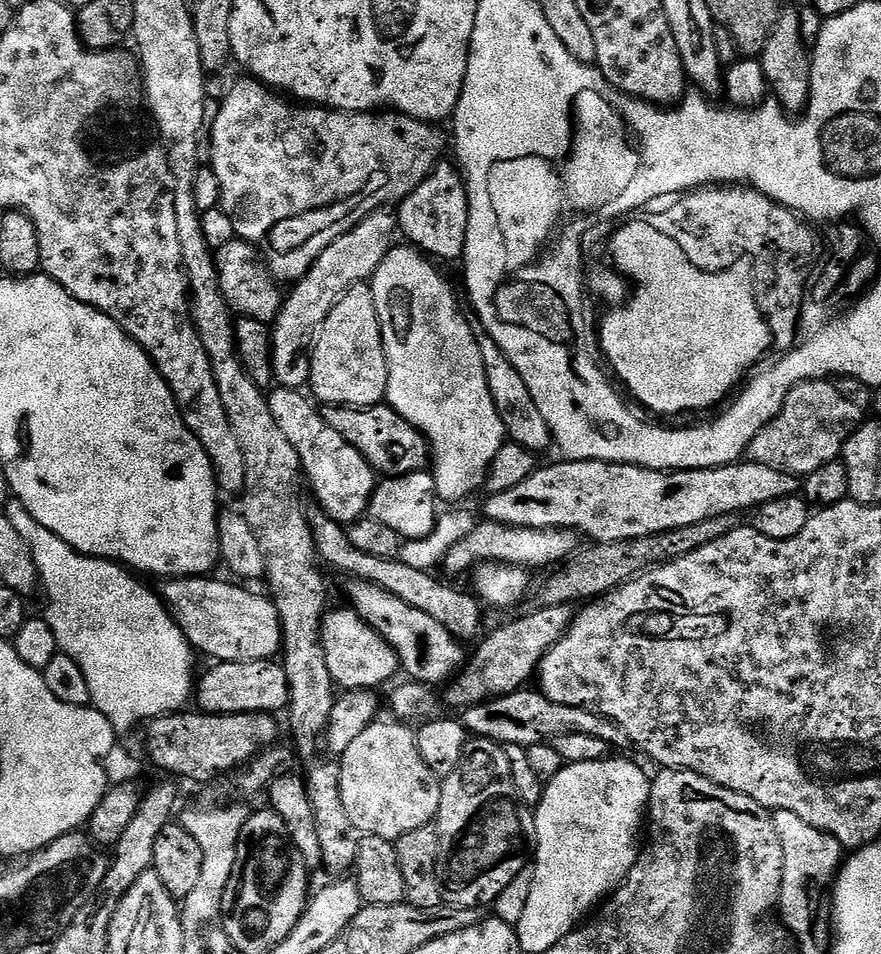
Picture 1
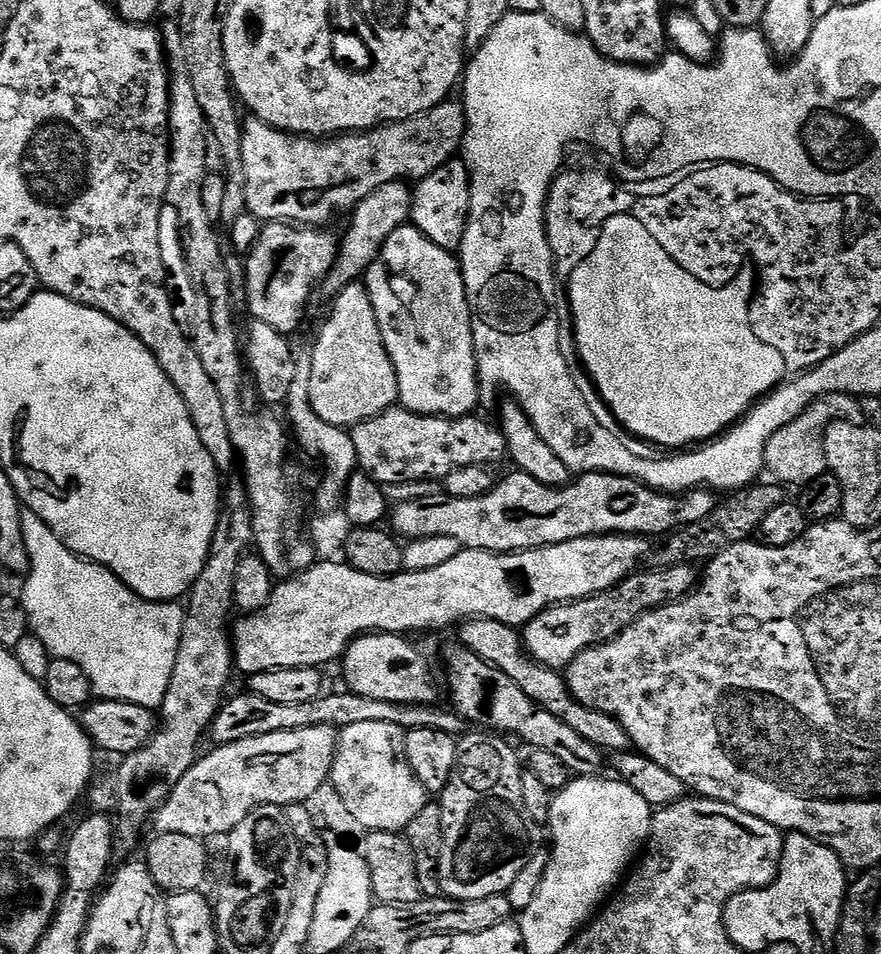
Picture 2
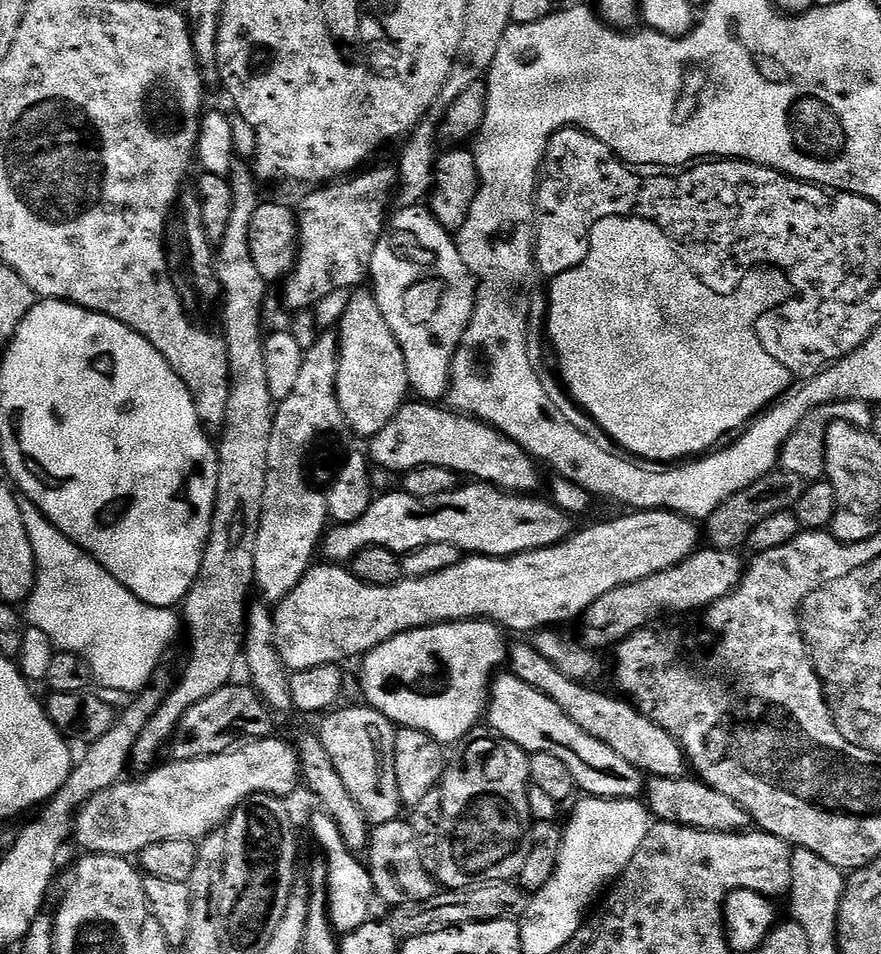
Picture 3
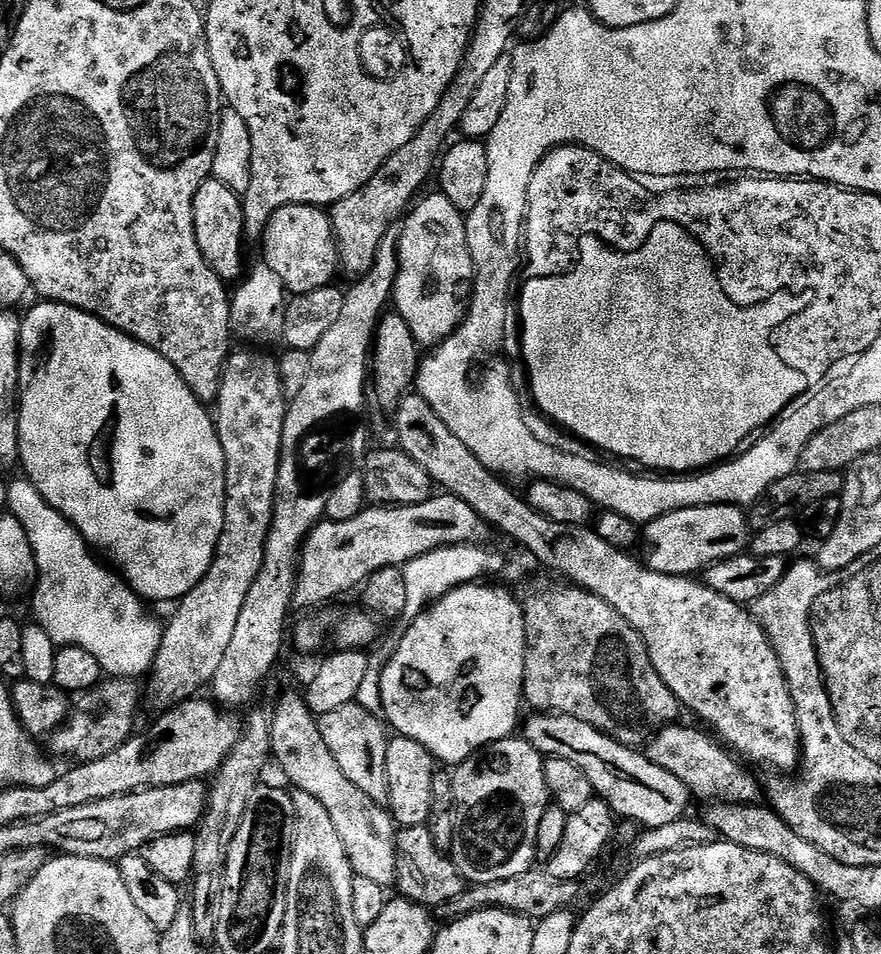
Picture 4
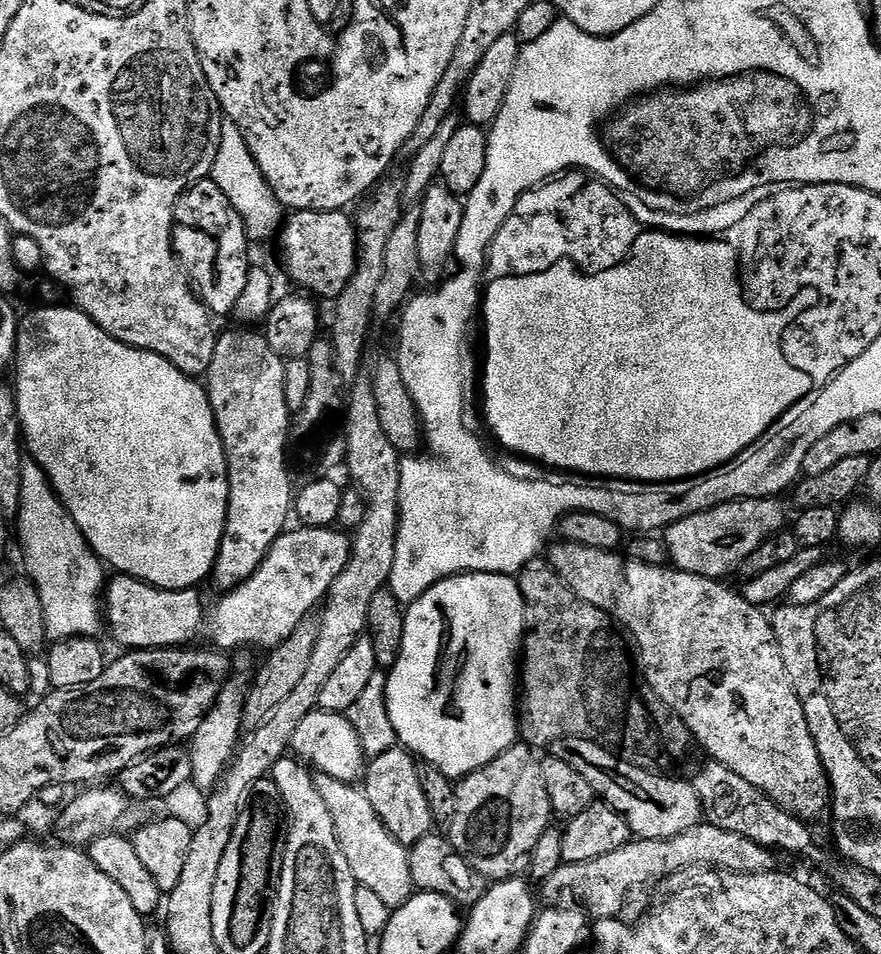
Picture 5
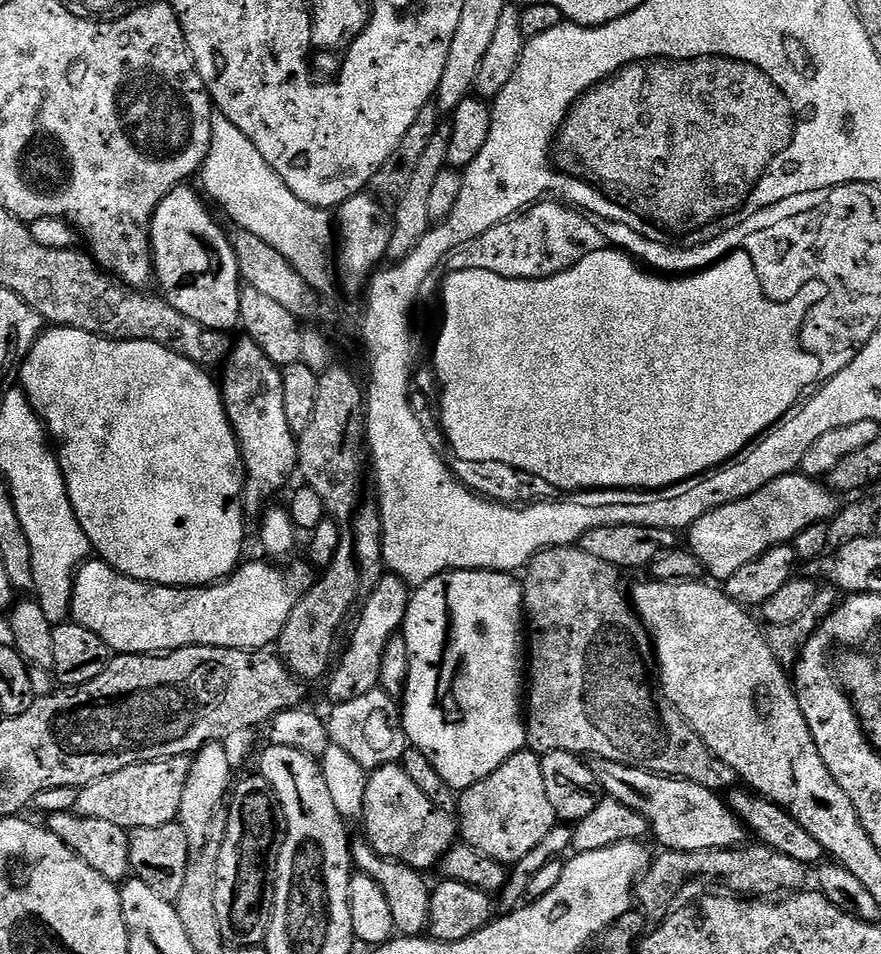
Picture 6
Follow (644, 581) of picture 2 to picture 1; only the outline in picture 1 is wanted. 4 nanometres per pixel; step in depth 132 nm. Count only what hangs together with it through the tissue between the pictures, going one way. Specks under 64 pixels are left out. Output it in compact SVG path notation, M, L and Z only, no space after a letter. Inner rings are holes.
M559 604L531 611L494 629L475 645L476 653L467 657L464 667L447 685L448 693L443 693L442 700L449 709L472 708L495 697L519 692L529 683L531 676L533 679L537 675L542 658L567 634L572 625L574 608L571 604Z

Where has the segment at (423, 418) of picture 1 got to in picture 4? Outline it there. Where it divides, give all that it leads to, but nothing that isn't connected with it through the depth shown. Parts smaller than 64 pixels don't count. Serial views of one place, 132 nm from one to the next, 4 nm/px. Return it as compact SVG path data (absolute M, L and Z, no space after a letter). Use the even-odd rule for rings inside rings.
M432 190L425 200L417 199L414 207L403 217L404 225L398 228L398 270L392 286L391 303L394 310L410 328L417 345L435 346L447 339L460 326L466 315L472 294L472 281L476 271L468 249L468 225L465 213L459 212L439 190Z

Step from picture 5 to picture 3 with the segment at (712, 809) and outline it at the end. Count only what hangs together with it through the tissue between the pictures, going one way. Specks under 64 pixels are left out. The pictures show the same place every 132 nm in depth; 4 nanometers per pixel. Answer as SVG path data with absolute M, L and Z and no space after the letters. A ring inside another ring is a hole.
M533 643L516 644L513 648L511 645L510 664L511 660L511 675L526 682L526 686L534 686L534 690L546 694L546 698L553 700L566 714L566 718L574 722L574 726L586 730L590 738L606 742L606 746L610 746L614 754L626 758L626 762L643 772L645 777L661 776L678 780L689 771L690 765L684 756L684 747L653 720L643 716L627 699L619 695L607 696L604 692L594 692L590 689L593 687L566 678L550 661L542 658Z

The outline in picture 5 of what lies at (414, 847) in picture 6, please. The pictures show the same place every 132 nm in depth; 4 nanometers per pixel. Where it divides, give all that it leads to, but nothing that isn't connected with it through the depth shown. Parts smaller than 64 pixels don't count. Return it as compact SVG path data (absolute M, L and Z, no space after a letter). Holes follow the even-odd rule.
M395 746L371 757L366 764L362 787L366 798L370 798L370 806L374 806L374 814L382 818L386 830L390 830L398 842L411 846L433 835L430 802L426 802L422 782L418 782L418 760L407 748Z

